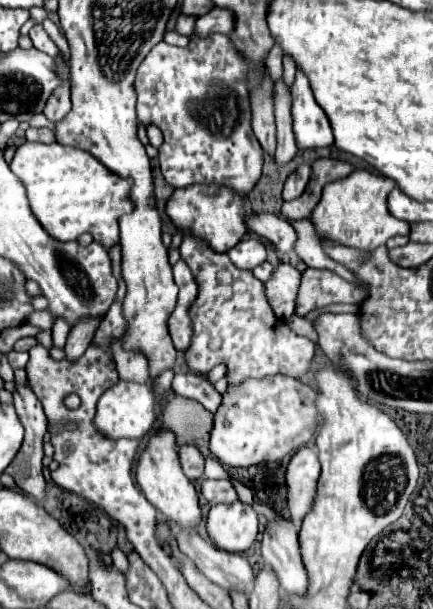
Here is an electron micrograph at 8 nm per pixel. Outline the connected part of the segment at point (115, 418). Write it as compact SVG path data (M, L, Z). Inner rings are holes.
M120 380L116 386L108 388L96 412L96 426L100 426L102 434L108 438L144 438L156 420L156 396L148 384L124 382Z

